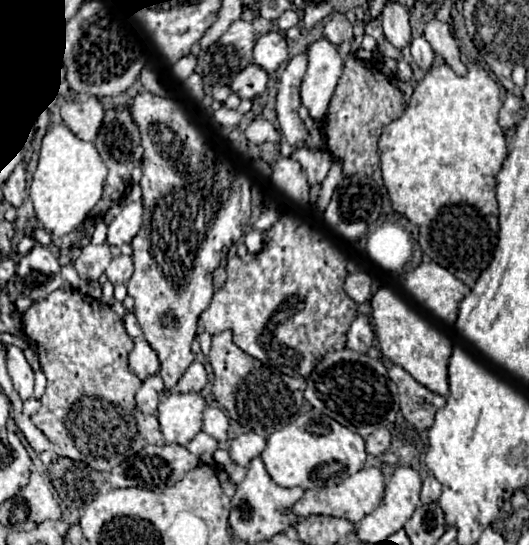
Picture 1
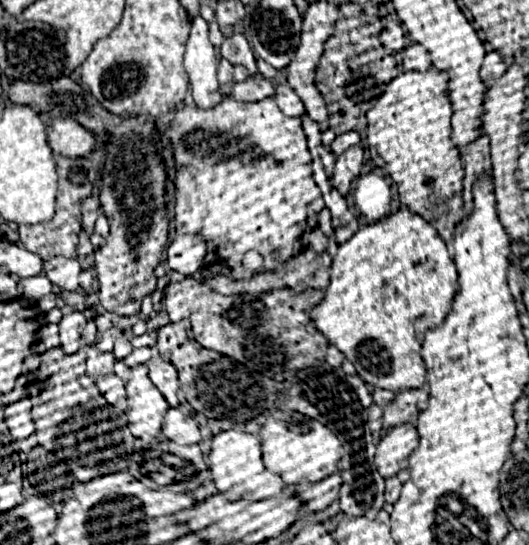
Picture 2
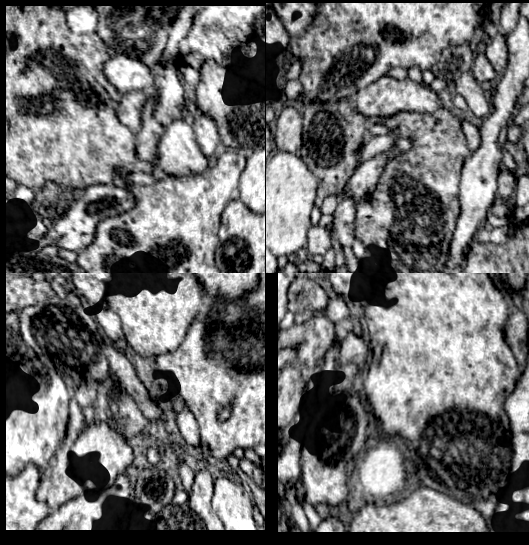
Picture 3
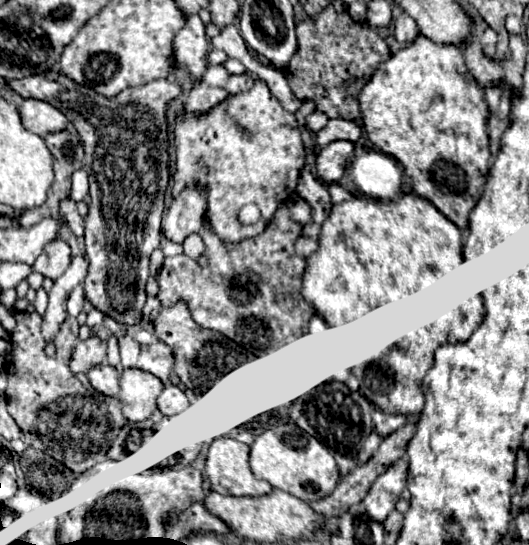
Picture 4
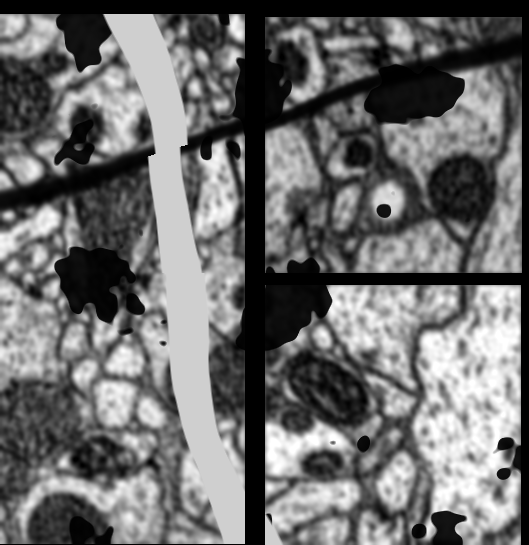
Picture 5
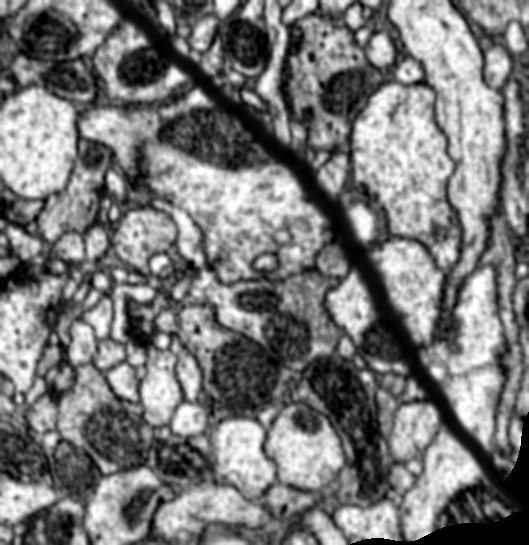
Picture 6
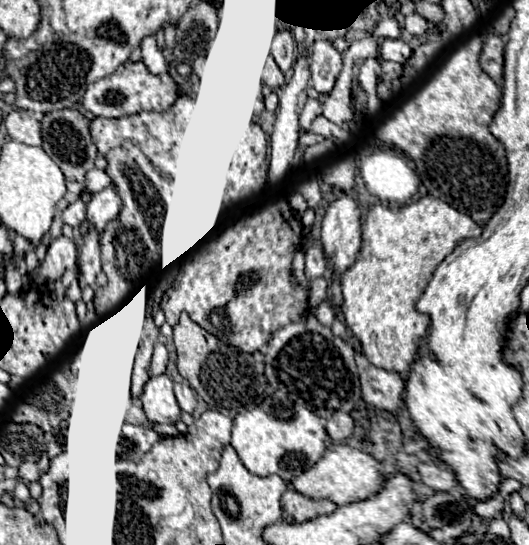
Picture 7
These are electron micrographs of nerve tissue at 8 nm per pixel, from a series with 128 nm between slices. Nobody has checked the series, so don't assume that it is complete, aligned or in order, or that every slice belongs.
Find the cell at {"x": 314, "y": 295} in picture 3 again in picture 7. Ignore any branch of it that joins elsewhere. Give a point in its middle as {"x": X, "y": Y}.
{"x": 326, "y": 61}

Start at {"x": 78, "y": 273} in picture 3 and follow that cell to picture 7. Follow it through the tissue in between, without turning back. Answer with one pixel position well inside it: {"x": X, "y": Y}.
{"x": 341, "y": 236}

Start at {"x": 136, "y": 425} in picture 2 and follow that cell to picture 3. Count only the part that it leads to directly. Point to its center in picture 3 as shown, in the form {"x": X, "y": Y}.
{"x": 181, "y": 154}

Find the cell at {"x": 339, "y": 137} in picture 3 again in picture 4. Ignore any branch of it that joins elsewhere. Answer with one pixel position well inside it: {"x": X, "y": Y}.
{"x": 68, "y": 151}

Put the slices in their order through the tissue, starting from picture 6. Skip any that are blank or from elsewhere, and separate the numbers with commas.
6, 2, 4, 5, 1, 7, 3

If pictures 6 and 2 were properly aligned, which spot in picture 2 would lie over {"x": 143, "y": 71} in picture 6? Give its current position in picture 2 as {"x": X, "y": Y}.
{"x": 126, "y": 80}

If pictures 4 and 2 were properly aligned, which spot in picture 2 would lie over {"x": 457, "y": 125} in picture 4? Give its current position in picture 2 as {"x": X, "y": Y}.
{"x": 444, "y": 136}

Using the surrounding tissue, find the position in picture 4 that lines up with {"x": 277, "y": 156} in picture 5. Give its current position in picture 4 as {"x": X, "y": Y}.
{"x": 259, "y": 132}

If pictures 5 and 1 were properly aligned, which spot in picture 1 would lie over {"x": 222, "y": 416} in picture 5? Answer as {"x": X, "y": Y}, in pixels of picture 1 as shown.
{"x": 254, "y": 434}

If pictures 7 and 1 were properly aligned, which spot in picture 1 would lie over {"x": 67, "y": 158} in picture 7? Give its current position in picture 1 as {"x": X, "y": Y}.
{"x": 113, "y": 155}

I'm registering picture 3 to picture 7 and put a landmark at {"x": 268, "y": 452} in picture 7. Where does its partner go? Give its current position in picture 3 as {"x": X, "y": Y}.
{"x": 23, "y": 441}

